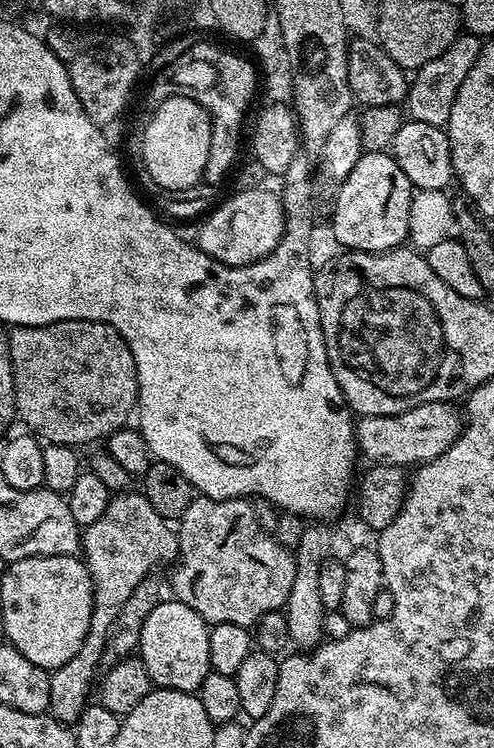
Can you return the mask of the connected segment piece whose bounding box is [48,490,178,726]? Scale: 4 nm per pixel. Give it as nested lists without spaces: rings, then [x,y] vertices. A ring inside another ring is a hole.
[[[129,490],[115,493],[109,499],[106,510],[98,522],[87,525],[82,532],[82,559],[88,566],[88,573],[92,579],[94,590],[94,610],[90,618],[90,630],[74,658],[66,662],[66,666],[55,669],[50,675],[50,702],[48,703],[51,715],[66,725],[75,725],[76,719],[87,708],[90,697],[93,695],[94,685],[98,680],[98,673],[102,665],[100,659],[112,633],[114,618],[118,618],[122,606],[134,594],[134,586],[148,576],[153,575],[156,563],[165,556],[169,562],[175,561],[178,556],[178,536],[172,532],[169,525],[150,506],[143,491]]]

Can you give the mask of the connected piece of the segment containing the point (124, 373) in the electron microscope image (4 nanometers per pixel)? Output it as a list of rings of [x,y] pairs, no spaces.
[[[63,320],[53,324],[42,326],[16,326],[8,332],[8,345],[10,346],[10,362],[14,374],[14,390],[16,391],[16,416],[25,424],[29,433],[35,434],[41,441],[50,444],[67,444],[69,446],[81,446],[80,444],[92,444],[95,440],[107,441],[109,436],[125,427],[129,423],[128,415],[133,415],[138,404],[138,374],[134,366],[134,354],[130,354],[130,346],[114,330],[114,326],[106,326],[106,322],[90,322],[89,320]]]

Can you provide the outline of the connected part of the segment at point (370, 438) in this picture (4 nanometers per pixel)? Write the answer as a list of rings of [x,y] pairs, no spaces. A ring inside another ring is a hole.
[[[449,401],[423,403],[398,415],[364,416],[356,423],[356,442],[359,453],[371,463],[407,467],[428,463],[440,457],[463,432],[463,415]]]

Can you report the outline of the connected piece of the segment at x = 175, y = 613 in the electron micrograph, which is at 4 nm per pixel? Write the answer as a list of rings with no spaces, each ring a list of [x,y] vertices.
[[[163,600],[161,604],[154,606],[154,610],[150,610],[150,618],[146,618],[146,626],[142,626],[138,649],[138,659],[146,666],[146,674],[150,674],[153,685],[199,693],[202,682],[208,677],[212,667],[209,631],[208,621],[180,600]]]

